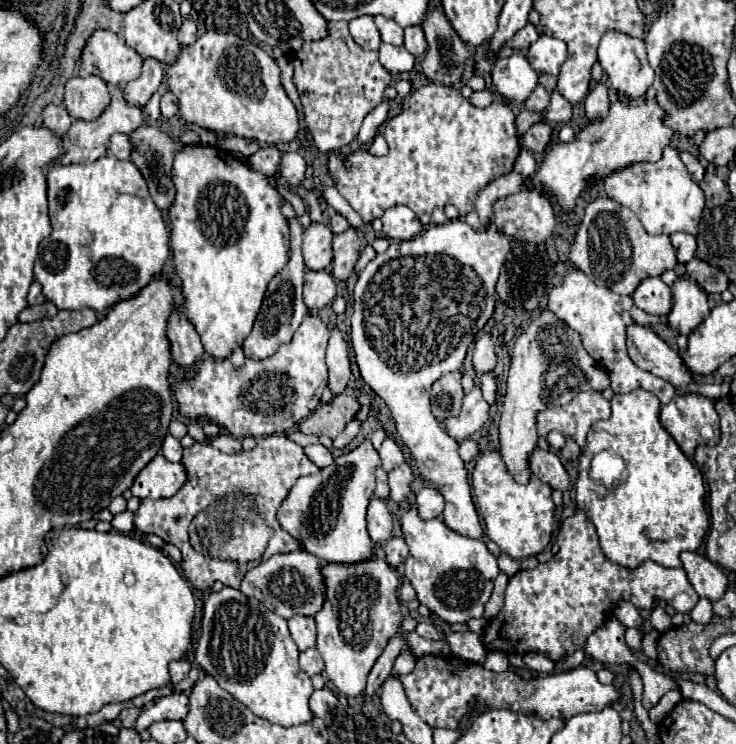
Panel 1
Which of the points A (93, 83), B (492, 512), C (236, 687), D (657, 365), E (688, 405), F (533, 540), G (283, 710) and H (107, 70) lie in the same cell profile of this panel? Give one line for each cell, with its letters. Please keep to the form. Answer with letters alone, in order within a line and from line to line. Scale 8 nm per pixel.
A
B F
C G
D
E
H

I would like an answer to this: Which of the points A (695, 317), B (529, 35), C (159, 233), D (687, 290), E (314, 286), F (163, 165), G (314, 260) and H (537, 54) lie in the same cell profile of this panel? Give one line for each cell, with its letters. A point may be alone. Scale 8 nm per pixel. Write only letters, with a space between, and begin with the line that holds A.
A D
B
C
E
F
G
H

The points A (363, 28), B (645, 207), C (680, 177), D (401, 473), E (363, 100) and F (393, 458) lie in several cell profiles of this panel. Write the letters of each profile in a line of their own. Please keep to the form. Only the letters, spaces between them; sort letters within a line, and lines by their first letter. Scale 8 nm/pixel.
A
B C
D
E
F

